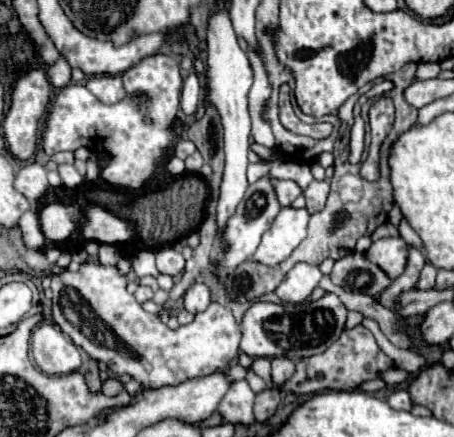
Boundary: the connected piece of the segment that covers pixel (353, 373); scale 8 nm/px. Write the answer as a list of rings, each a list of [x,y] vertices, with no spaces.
[[[355,326],[351,330],[345,330],[341,338],[333,342],[323,354],[301,358],[297,362],[295,374],[285,384],[281,384],[281,390],[293,394],[315,394],[323,390],[357,390],[363,382],[379,378],[381,372],[393,368],[393,360],[383,354],[373,336],[365,334],[367,330],[363,326]]]

